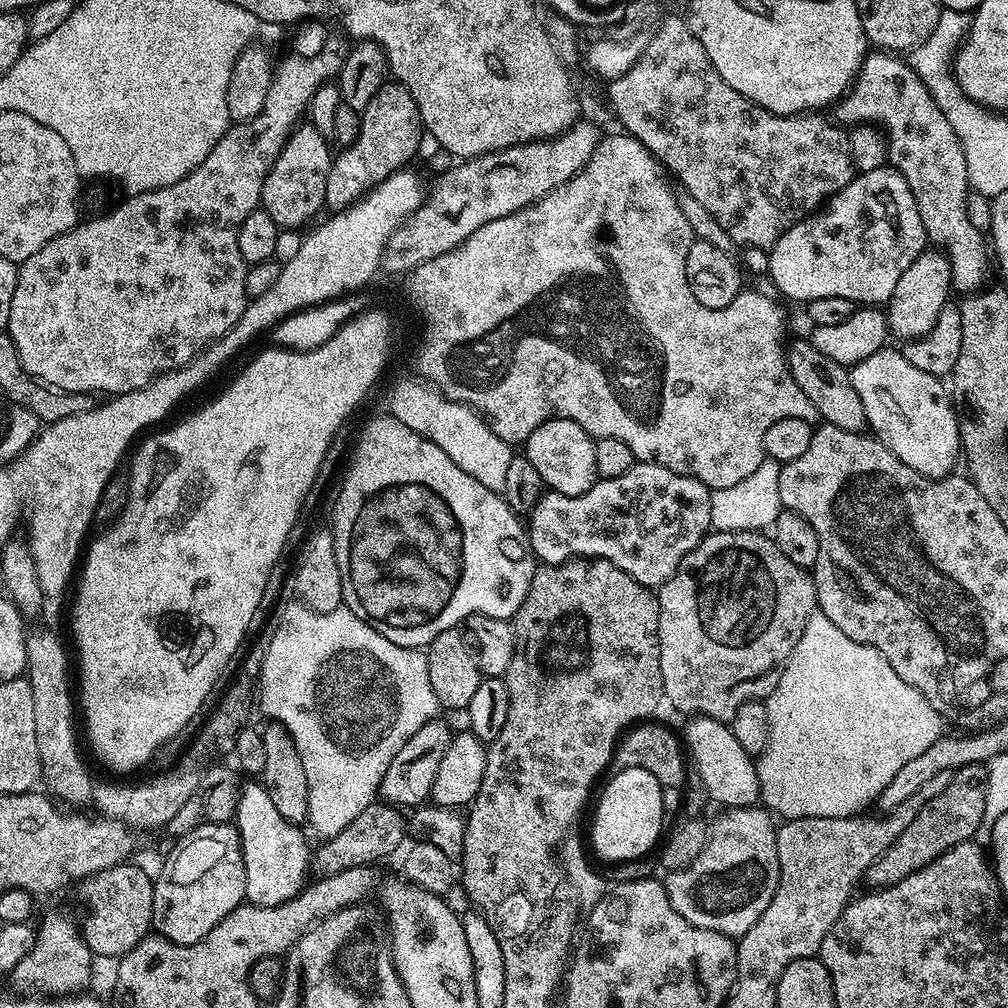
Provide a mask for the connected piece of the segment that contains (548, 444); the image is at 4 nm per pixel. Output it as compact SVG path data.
M548 420L538 430L530 434L526 442L526 455L534 462L534 470L542 474L545 485L549 489L567 496L580 496L598 479L594 466L594 446L596 440L578 422L573 420Z

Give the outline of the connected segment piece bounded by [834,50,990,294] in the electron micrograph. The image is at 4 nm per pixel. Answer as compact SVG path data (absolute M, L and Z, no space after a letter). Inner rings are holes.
M887 50L869 51L848 91L835 101L835 108L834 120L837 125L875 126L882 133L888 145L887 163L900 172L902 178L906 178L906 186L910 186L914 194L925 234L933 245L948 253L953 289L960 294L971 294L982 288L986 282L984 275L988 272L988 260L990 264L990 248L985 233L974 230L970 218L966 218L966 198L970 195L966 154L958 142L958 134L954 134L954 126L946 122L946 114L938 110L930 90L926 90L911 63Z

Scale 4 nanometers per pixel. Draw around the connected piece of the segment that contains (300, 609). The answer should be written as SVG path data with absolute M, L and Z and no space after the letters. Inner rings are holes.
M291 602L285 608L279 609L280 621L278 630L274 630L274 638L270 638L266 658L262 662L262 670L258 677L258 708L269 712L276 719L275 723L287 733L294 746L298 750L298 758L302 758L302 770L306 770L306 786L308 787L308 819L314 831L320 838L327 838L346 830L362 810L366 810L368 804L377 799L380 790L380 779L386 774L390 762L394 762L394 754L406 746L406 742L418 730L422 730L424 724L437 719L441 711L439 702L434 698L434 690L430 686L430 670L428 669L427 655L418 648L403 648L390 638L382 638L374 626L370 626L362 618L358 618L350 609L343 606L329 612L315 612L299 602Z

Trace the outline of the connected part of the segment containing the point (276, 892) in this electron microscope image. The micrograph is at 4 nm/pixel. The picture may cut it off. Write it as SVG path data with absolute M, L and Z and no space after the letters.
M263 783L243 785L240 800L236 803L234 827L240 833L240 849L244 855L247 903L257 904L260 908L278 906L297 896L305 887L304 875L310 872L310 848L308 852L301 829L278 814Z

